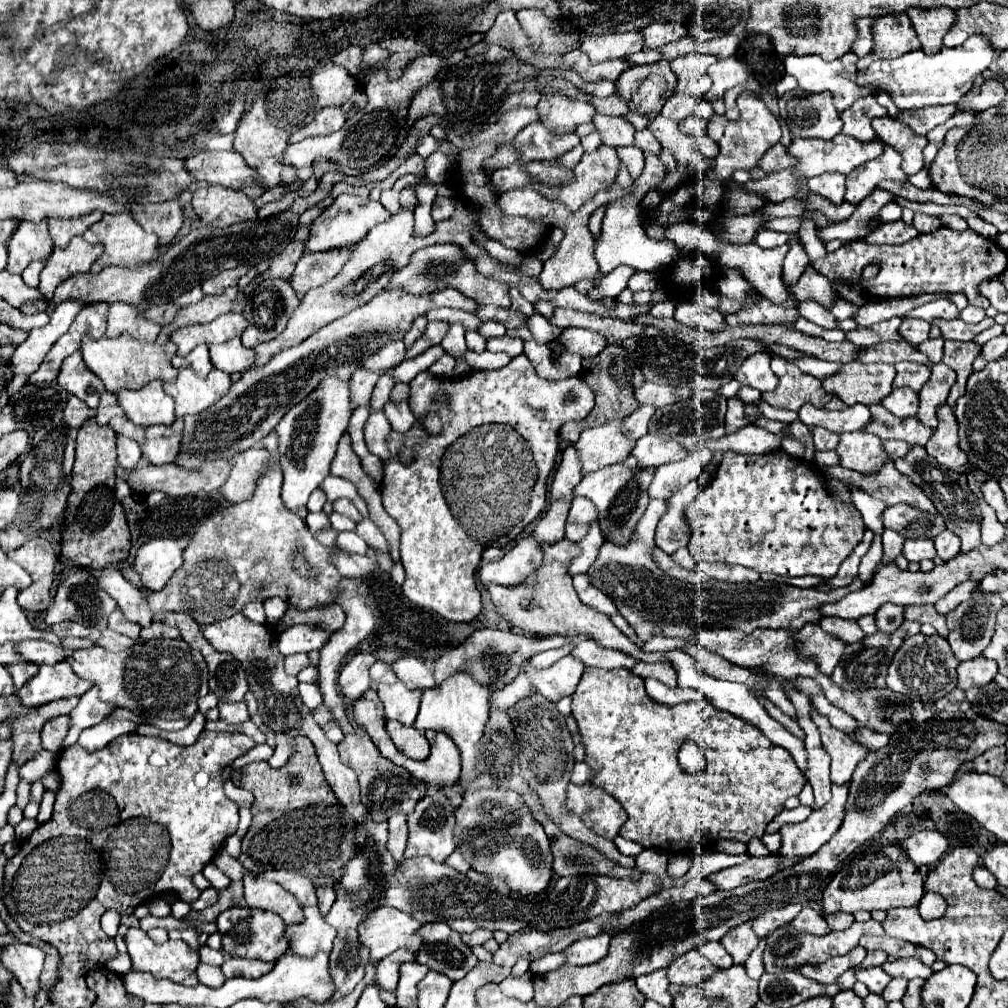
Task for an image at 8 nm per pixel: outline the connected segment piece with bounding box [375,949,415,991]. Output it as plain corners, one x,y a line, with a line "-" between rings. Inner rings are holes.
399,949
387,957
381,959
375,967
375,983
385,989
385,991
395,991
397,989
397,979
399,979
399,965
405,961
415,961
415,953
407,949

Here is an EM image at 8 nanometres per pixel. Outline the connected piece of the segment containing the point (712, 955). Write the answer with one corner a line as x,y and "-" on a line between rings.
707,943
707,945
699,947
699,949
713,961
713,965
717,965
717,967
721,967
721,969
727,969
727,967
733,965
731,955
729,955
725,949
721,949
717,943

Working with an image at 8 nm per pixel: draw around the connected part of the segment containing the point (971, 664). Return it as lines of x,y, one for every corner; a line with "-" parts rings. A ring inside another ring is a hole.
977,657
971,661
961,661
957,667
957,687
969,689
973,685
985,685
993,681
997,675
997,663
989,661
985,657

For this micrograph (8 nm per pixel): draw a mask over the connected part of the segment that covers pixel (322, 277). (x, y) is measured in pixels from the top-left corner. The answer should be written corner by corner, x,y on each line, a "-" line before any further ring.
345,245
339,249
305,253
291,275
291,287
303,297
309,289
321,287
323,283
331,281
349,261
353,249
355,245

